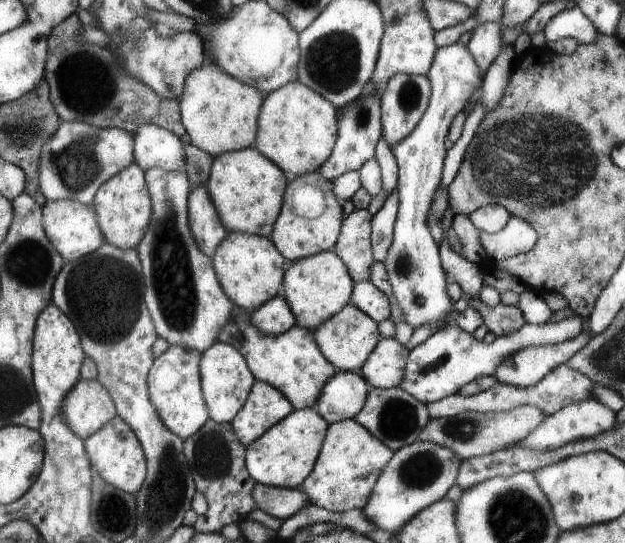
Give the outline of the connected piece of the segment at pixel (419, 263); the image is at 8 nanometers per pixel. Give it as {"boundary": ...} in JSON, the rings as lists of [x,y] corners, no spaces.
{"boundary":[[[457,42],[451,47],[437,49],[427,77],[431,85],[428,109],[417,128],[400,145],[391,148],[399,167],[399,206],[392,245],[383,265],[404,322],[414,329],[431,327],[435,333],[448,325],[454,304],[447,292],[450,280],[442,265],[440,246],[434,241],[428,225],[429,211],[442,181],[448,153],[445,141],[450,137],[450,128],[456,116],[467,107],[470,96],[482,86],[484,75],[466,44]]]}

